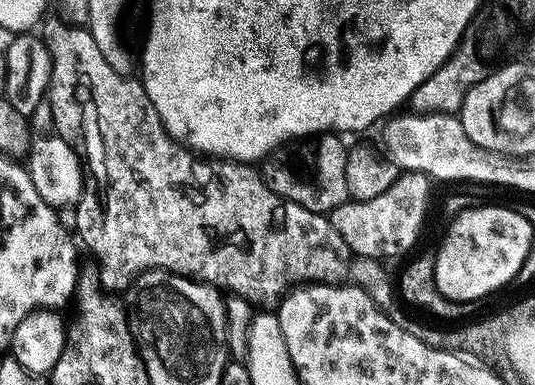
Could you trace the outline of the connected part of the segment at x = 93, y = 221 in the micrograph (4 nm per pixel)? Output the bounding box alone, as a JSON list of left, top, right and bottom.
[43,22,351,309]

